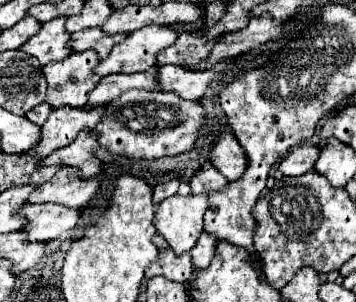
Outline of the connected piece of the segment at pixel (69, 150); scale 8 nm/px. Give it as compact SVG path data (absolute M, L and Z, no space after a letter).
M81 130L77 140L73 140L69 146L57 148L51 156L43 158L43 166L51 164L75 166L79 170L79 178L91 178L101 172L101 160L95 156L97 148L99 142L91 134L91 130Z

